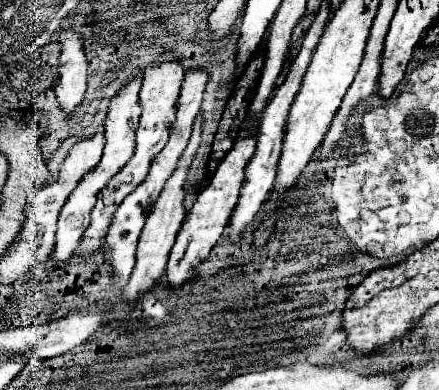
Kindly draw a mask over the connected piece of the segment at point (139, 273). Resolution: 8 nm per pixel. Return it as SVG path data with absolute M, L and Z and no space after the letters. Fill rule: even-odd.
M199 113L195 117L195 123L193 123L193 133L191 133L191 139L173 171L173 175L169 177L169 181L163 185L163 191L159 195L159 199L155 201L155 205L151 207L149 215L147 215L147 223L141 231L141 237L139 237L139 245L137 245L137 263L135 263L135 269L131 273L131 279L125 287L125 297L123 301L127 303L133 303L137 299L137 295L141 295L143 289L151 287L151 283L157 283L161 279L161 275L165 273L165 267L167 267L167 259L169 259L169 253L171 253L171 247L175 243L175 235L187 215L185 211L185 183L187 183L187 173L191 169L191 163L197 155L197 149L201 145L201 129L203 129L203 115Z

